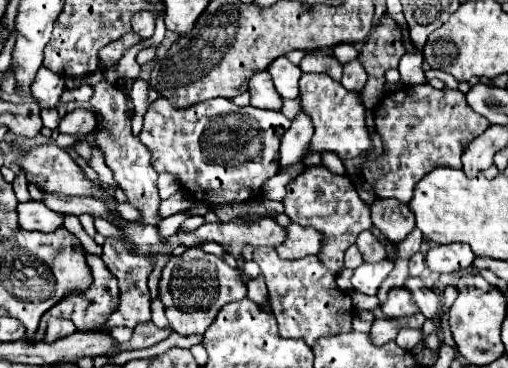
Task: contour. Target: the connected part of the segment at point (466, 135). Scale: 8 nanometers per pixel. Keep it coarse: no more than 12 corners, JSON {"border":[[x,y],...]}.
{"border":[[401,86],[375,108],[383,154],[363,176],[407,204],[461,168],[489,120],[459,90]]}

